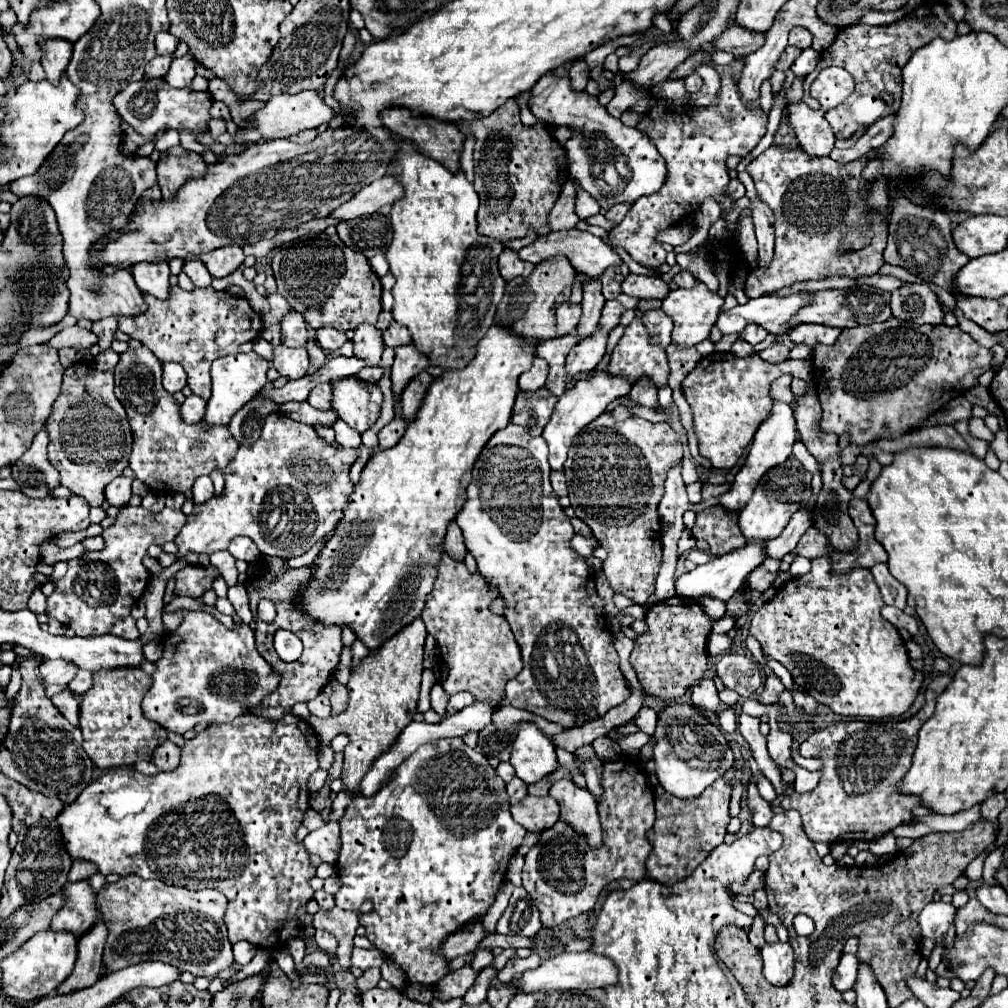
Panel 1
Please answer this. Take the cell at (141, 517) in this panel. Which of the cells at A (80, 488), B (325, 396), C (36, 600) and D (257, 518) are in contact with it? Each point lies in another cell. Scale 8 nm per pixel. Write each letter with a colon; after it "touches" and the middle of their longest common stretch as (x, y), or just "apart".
A: apart
B: apart
C: touches (46, 605)
D: touches (181, 529)

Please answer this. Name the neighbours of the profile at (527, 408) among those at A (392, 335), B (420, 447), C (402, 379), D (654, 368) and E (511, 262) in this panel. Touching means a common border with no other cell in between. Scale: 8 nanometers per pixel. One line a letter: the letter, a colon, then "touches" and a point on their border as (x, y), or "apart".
A: apart
B: touches (513, 405)
C: apart
D: apart
E: apart

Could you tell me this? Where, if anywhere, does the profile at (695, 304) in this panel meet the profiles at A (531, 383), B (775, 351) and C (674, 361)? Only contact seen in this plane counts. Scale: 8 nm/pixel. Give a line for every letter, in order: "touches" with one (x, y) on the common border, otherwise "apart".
A: apart
B: apart
C: touches (680, 346)

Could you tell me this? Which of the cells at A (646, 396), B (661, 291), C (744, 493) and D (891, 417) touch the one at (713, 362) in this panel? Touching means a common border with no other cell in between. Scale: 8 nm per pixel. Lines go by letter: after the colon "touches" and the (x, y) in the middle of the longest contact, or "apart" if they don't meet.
A: apart
B: apart
C: touches (758, 426)
D: touches (812, 369)

